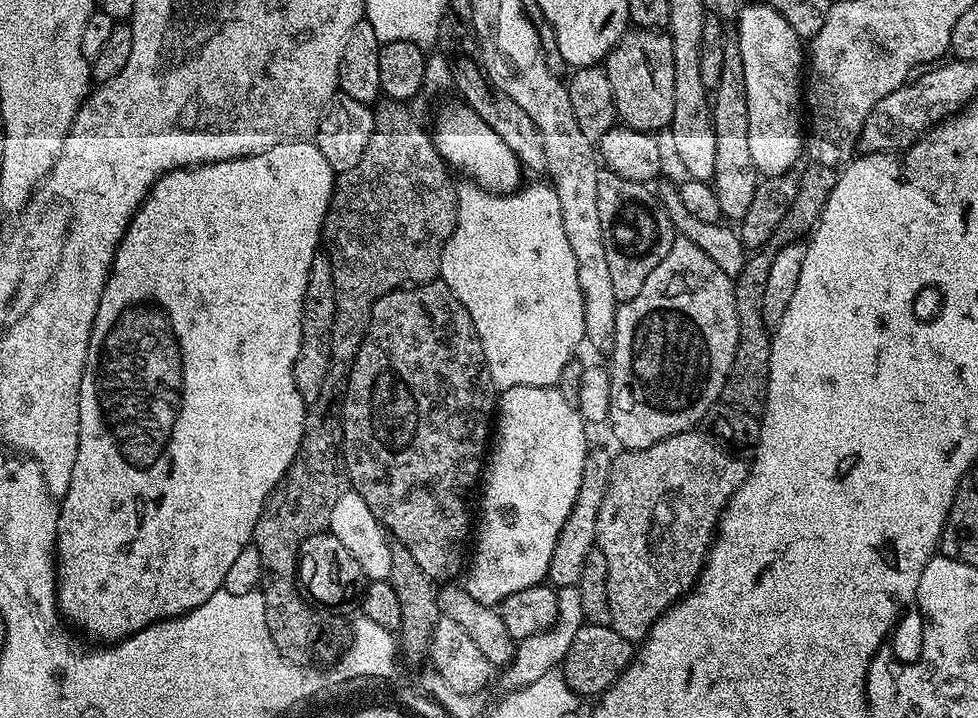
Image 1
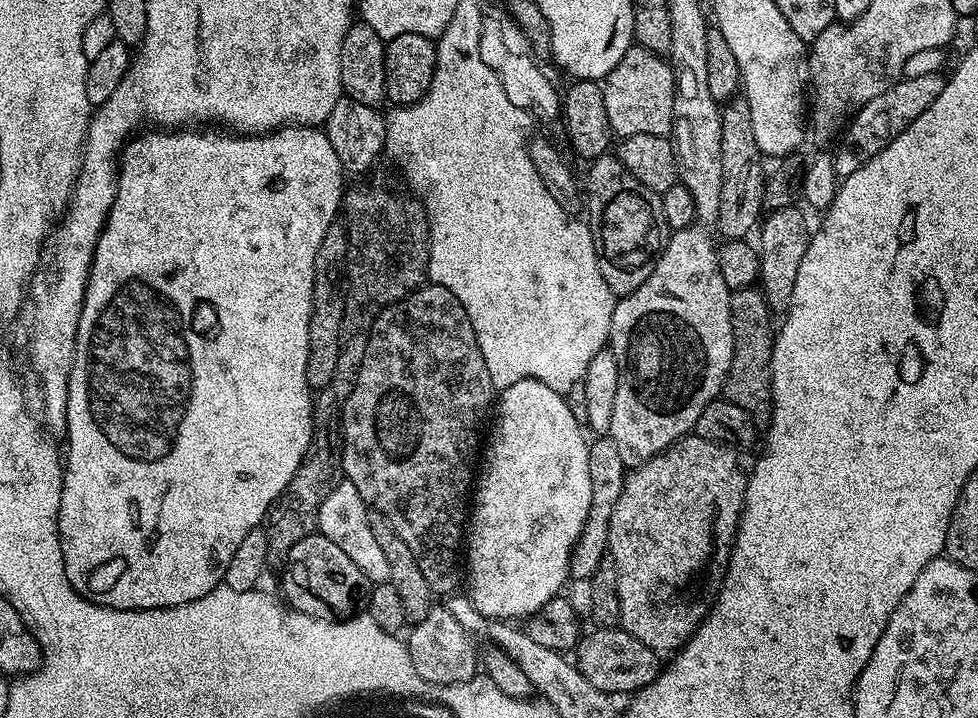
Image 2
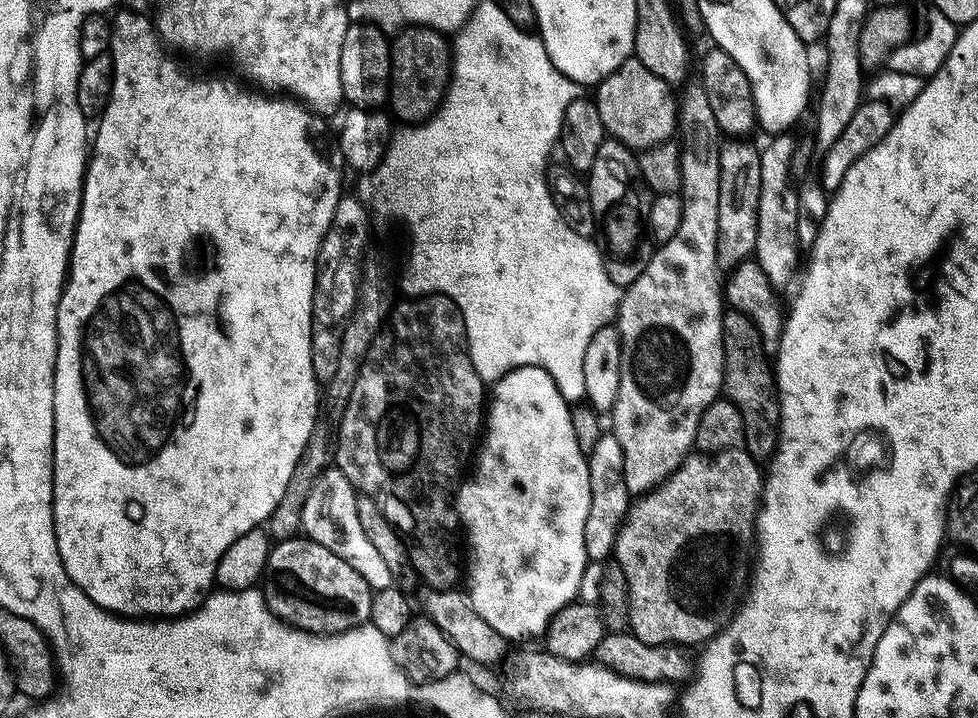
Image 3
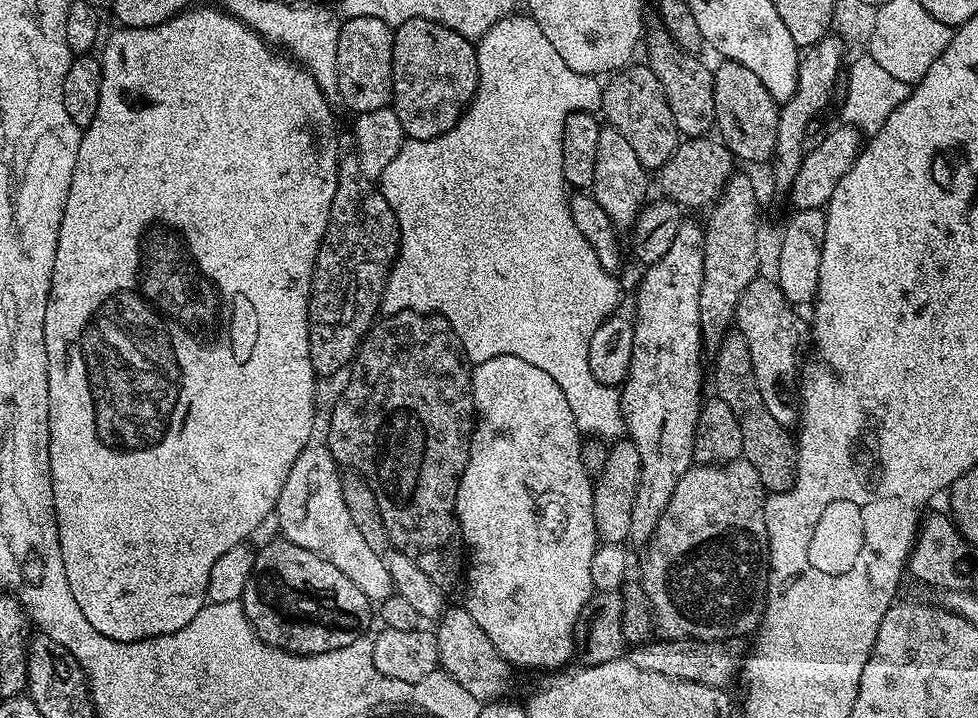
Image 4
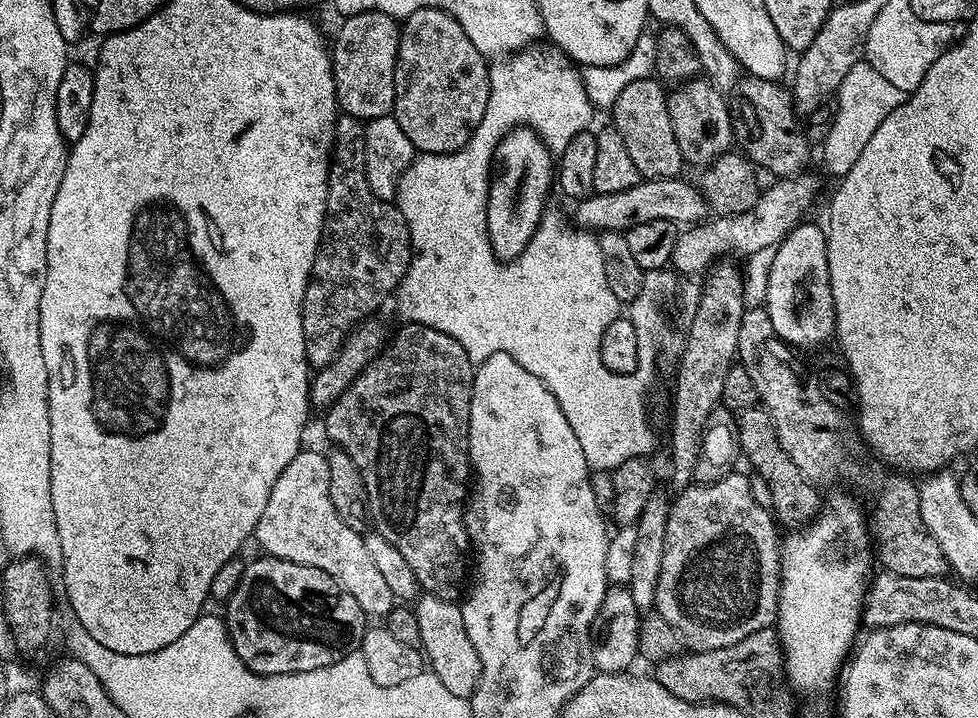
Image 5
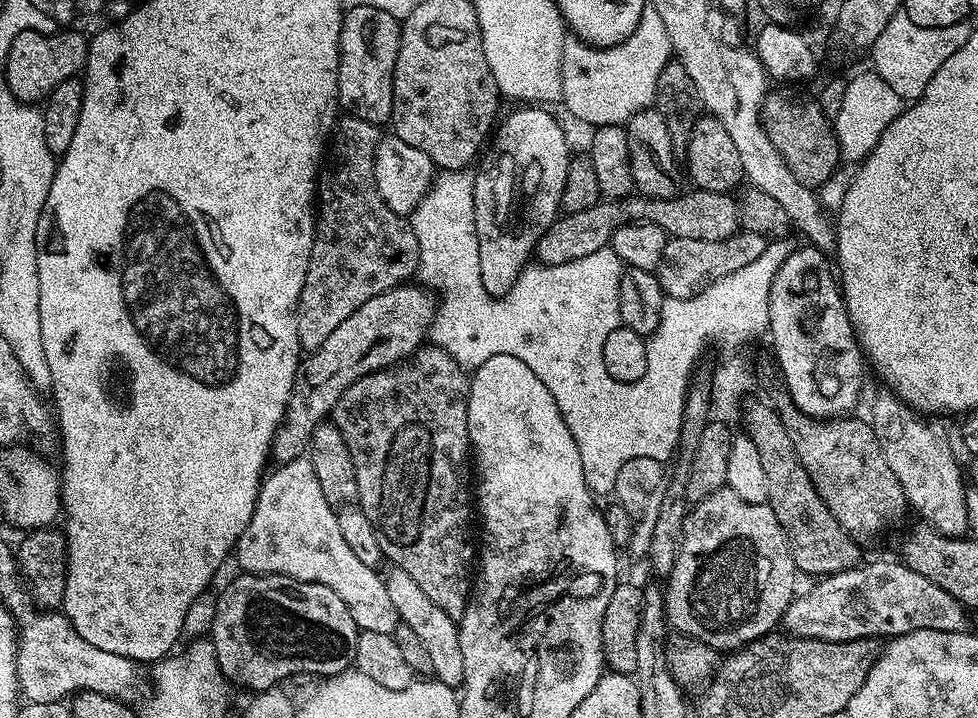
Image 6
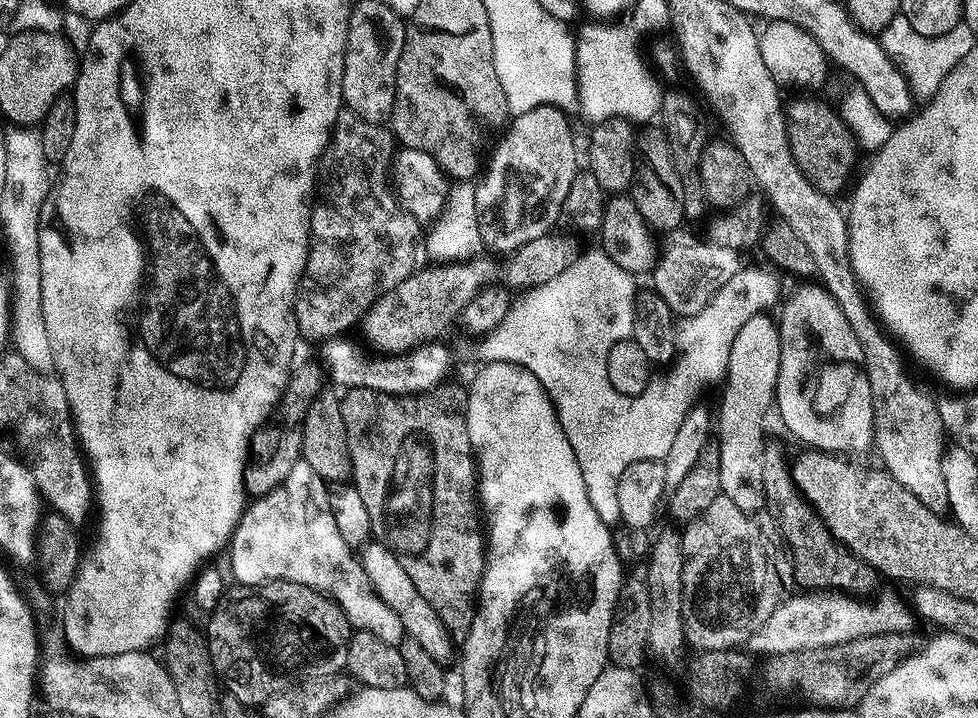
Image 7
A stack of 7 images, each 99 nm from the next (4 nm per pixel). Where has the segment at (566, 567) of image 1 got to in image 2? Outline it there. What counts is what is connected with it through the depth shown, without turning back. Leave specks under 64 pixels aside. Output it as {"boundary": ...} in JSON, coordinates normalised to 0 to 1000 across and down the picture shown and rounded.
{"boundary":[[[618,604],[601,621],[603,643],[603,716],[597,728],[597,737],[585,762],[585,781],[581,790],[585,808],[599,808],[605,804],[609,790],[622,774],[622,745],[624,744],[624,716],[628,716],[628,699],[632,699],[632,688],[638,681],[640,653],[636,636],[632,632],[632,621],[628,621],[626,609]]]}

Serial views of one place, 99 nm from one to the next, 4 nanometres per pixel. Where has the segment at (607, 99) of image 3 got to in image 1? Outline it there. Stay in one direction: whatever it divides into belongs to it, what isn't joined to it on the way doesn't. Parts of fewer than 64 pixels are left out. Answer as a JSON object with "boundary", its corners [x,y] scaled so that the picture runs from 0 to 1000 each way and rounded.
{"boundary":[[[647,38],[622,74],[620,96],[630,143],[630,160],[641,177],[671,187],[674,178],[682,180],[686,174],[689,159],[689,64],[682,43]]]}

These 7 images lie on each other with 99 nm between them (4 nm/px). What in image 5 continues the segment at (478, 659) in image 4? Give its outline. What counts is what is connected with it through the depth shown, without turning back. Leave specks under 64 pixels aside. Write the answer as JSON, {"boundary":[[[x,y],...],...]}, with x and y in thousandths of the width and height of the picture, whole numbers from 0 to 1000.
{"boundary":[[[434,827],[424,837],[423,851],[427,861],[429,903],[436,915],[437,929],[448,944],[448,950],[460,961],[460,967],[482,971],[491,950],[491,918],[489,905],[485,905],[485,894],[481,894],[481,883],[476,883],[471,843]]]}

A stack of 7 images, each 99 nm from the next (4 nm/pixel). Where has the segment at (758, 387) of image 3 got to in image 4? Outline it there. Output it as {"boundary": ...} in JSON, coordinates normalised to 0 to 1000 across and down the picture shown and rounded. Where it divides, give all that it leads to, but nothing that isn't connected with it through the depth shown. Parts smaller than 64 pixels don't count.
{"boundary":[[[745,460],[731,490],[731,550],[742,560],[746,571],[751,571],[751,582],[755,582],[755,593],[759,593],[760,639],[775,655],[779,677],[786,687],[803,685],[814,669],[814,616],[811,603],[800,595],[787,571],[783,571],[779,549],[775,549],[775,532],[771,532],[771,504],[767,504],[767,482],[756,460]]]}

